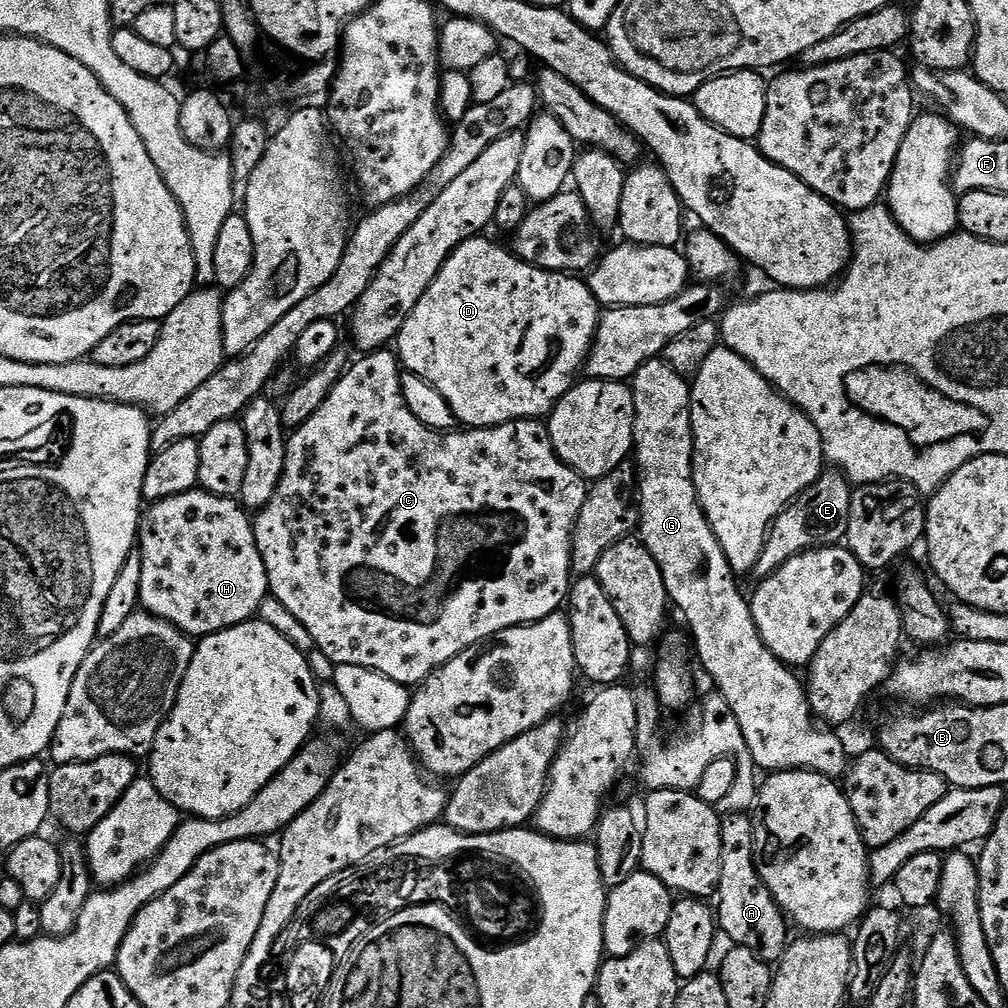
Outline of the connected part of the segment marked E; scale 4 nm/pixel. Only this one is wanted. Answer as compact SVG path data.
M821 472L809 488L801 492L776 516L775 522L768 529L768 536L764 539L764 553L752 567L751 575L756 578L769 576L774 574L774 570L778 570L778 566L806 550L839 545L848 535L853 491L853 485L845 478L843 472Z

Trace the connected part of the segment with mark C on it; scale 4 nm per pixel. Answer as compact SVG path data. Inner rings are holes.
M377 350L361 355L360 361L356 365L345 371L344 375L330 390L326 402L314 410L314 414L301 428L295 429L287 437L288 449L286 450L286 466L282 470L282 478L278 482L278 490L274 490L274 498L266 507L259 509L255 513L252 529L254 538L258 546L258 554L262 554L262 562L266 566L266 578L268 579L268 591L278 602L282 602L286 610L290 612L310 632L310 637L315 644L315 651L321 652L326 659L332 660L333 665L349 664L350 666L362 666L374 670L378 674L386 674L386 678L394 678L394 682L406 684L409 686L419 686L424 683L424 679L432 673L435 668L442 667L450 658L462 654L462 650L473 646L483 645L485 642L497 636L502 630L507 628L516 628L520 624L533 624L550 614L561 611L562 605L568 599L568 589L570 581L573 579L572 574L572 531L576 525L578 514L588 497L589 485L584 477L578 475L569 464L563 464L558 458L558 454L552 445L552 439L548 433L547 423L535 420L511 420L505 424L499 424L497 428L468 428L467 430L436 431L423 425L410 412L409 406L403 397L400 378L402 375L402 365L395 351Z

